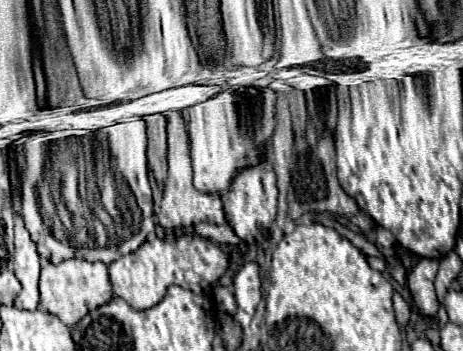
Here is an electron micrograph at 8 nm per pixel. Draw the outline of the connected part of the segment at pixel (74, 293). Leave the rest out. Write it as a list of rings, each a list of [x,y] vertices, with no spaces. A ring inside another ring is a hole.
[[[66,259],[58,265],[50,261],[42,261],[40,271],[40,307],[48,313],[54,313],[60,317],[62,323],[68,327],[76,325],[88,311],[106,305],[112,299],[112,285],[108,277],[108,265],[102,261],[88,263],[80,259]]]

